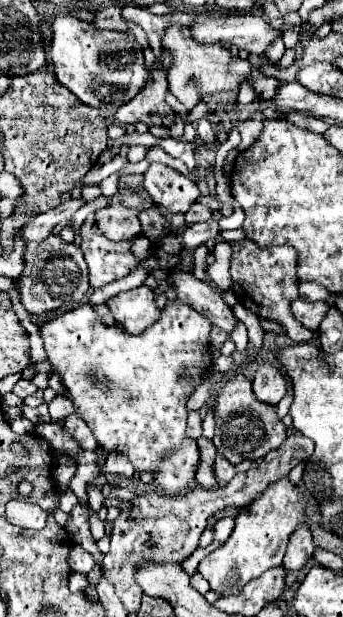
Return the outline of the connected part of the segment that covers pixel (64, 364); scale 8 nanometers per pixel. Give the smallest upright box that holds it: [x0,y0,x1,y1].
[37,300,213,496]

